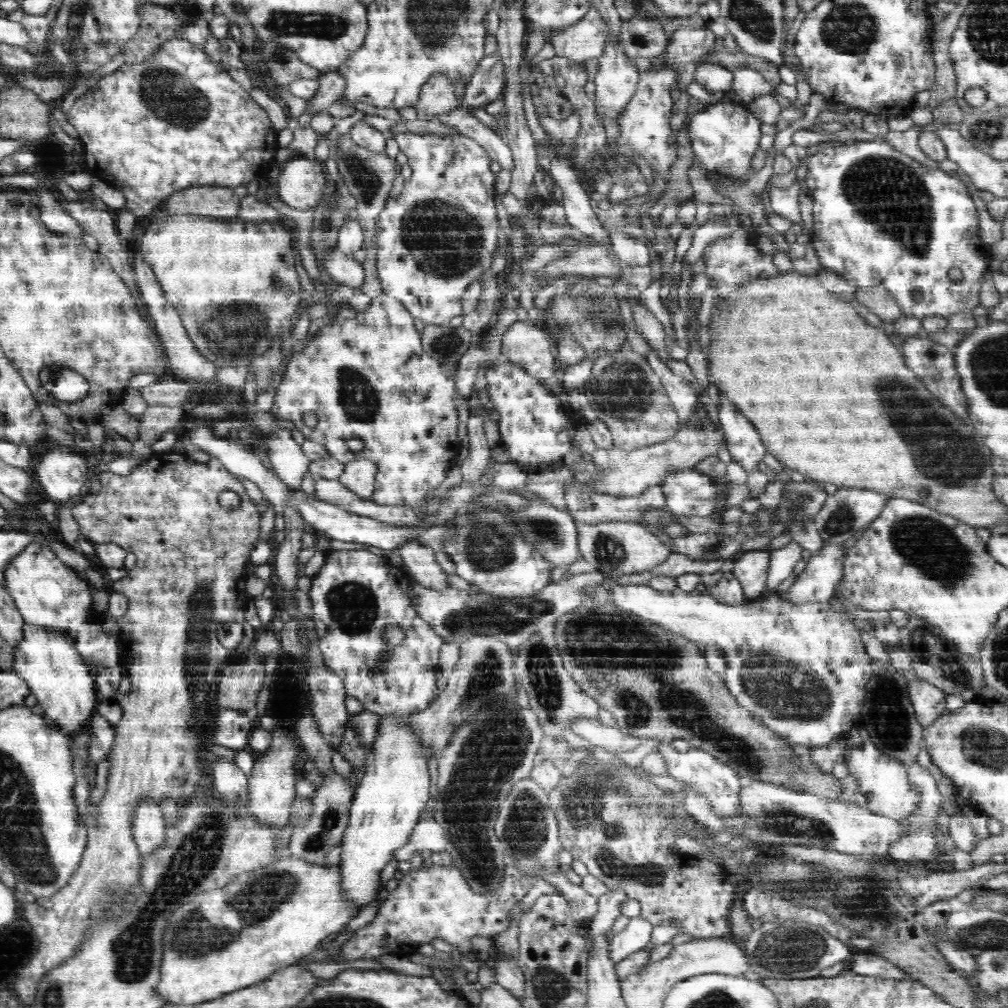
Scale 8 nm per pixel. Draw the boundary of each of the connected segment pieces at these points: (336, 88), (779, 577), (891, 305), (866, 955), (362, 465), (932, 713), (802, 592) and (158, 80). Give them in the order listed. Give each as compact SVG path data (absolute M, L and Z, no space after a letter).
M337 70L324 72L318 79L318 90L312 99L309 100L309 106L306 106L306 113L310 117L327 111L332 104L341 101L345 90L345 76L342 76L341 72Z
M792 540L785 546L770 551L770 553L767 588L778 590L780 584L794 572L796 564L802 560L800 546Z
M884 287L857 288L855 298L888 323L904 315L896 299Z
M857 952L850 958L851 965L847 969L864 976L880 976L886 980L910 979L909 976L889 960L884 960L869 952Z
M358 459L345 464L342 476L338 478L350 491L358 497L370 499L374 492L376 472L378 467L370 459Z
M910 676L908 695L915 708L915 717L923 727L924 737L926 737L926 728L947 711L947 694L936 685L920 680L916 676Z
M824 540L824 548L812 554L794 585L785 592L786 602L802 605L829 602L834 598L843 578L843 556L846 550L846 543L835 544Z
M186 39L169 40L161 44L160 51L152 59L146 59L138 66L122 66L118 70L105 74L95 84L95 90L86 92L80 96L72 106L67 116L67 121L78 131L78 136L82 141L82 154L84 155L86 171L93 178L97 177L106 182L109 186L116 187L124 193L126 197L125 208L132 211L136 216L146 216L152 212L152 208L173 195L174 192L190 186L244 186L246 187L256 178L266 178L268 172L276 164L275 155L279 150L276 136L277 130L273 127L268 114L260 107L250 94L234 81L227 71L216 64L210 63L208 55L204 53L202 47Z

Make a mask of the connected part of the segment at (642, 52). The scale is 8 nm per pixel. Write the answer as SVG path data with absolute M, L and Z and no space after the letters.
M639 10L631 19L622 20L622 32L620 32L620 43L626 51L626 55L632 60L636 58L656 58L662 54L662 48L668 42L664 34L661 23L658 21L648 21L644 15L640 15Z

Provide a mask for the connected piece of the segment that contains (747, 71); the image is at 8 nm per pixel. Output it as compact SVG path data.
M736 68L733 70L733 83L731 90L742 101L753 101L772 92L771 82L768 82L757 70L753 68Z

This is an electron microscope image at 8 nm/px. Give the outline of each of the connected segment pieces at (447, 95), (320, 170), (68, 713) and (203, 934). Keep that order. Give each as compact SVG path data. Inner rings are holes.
M432 76L419 92L414 108L420 121L434 121L439 115L459 108L454 85L447 76Z
M296 156L281 165L276 196L284 204L300 210L313 209L321 200L328 175L319 160Z
M25 623L22 642L13 653L13 671L29 685L45 716L68 730L68 734L78 734L80 728L84 730L84 724L88 724L92 714L96 714L95 678L92 678L91 670L88 670L82 656L67 642L66 637Z
M286 854L272 864L252 871L247 879L236 879L222 888L200 892L192 902L182 904L168 920L166 934L162 936L164 958L155 994L166 999L166 1004L190 1007L252 986L268 979L280 968L298 962L302 956L317 948L324 938L342 930L359 913L354 903L342 899L339 876L339 867L309 864ZM196 918L204 920L208 926L194 928Z

